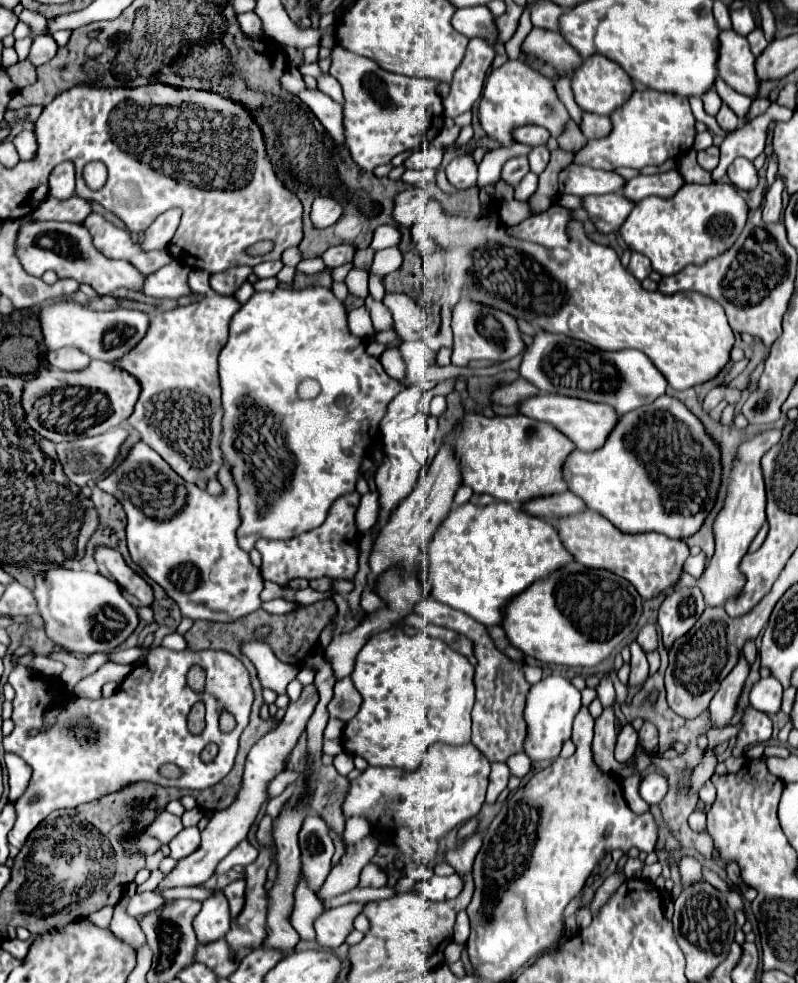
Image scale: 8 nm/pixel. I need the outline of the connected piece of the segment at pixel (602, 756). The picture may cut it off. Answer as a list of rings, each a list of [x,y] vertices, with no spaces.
[[[614,706],[604,708],[602,716],[596,720],[594,728],[594,742],[592,742],[592,754],[594,762],[602,772],[614,772],[629,766],[635,766],[634,756],[628,764],[620,764],[614,760],[614,746],[616,746],[616,728],[614,728]]]

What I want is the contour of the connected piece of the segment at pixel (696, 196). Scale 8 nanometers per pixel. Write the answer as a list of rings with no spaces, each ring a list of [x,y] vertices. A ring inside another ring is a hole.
[[[684,184],[672,198],[650,196],[640,200],[618,234],[632,252],[648,256],[660,276],[672,276],[688,264],[702,264],[730,248],[736,236],[740,236],[746,216],[748,206],[732,184]]]

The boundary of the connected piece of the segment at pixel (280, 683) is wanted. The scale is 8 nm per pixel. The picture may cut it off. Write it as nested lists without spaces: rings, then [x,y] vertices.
[[[246,640],[241,647],[250,662],[258,670],[260,684],[264,688],[272,688],[276,694],[284,694],[288,684],[296,678],[300,667],[278,660],[272,648],[262,640]]]

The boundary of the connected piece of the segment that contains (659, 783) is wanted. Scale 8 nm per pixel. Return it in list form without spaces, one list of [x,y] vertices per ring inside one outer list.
[[[646,774],[642,776],[642,782],[640,782],[640,796],[650,804],[660,804],[662,798],[666,796],[668,792],[668,782],[662,774]]]

